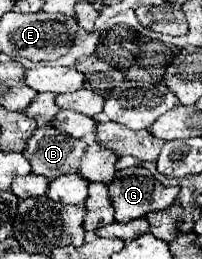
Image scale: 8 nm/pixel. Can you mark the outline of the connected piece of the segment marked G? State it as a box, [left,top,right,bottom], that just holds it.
[108,167,180,223]

